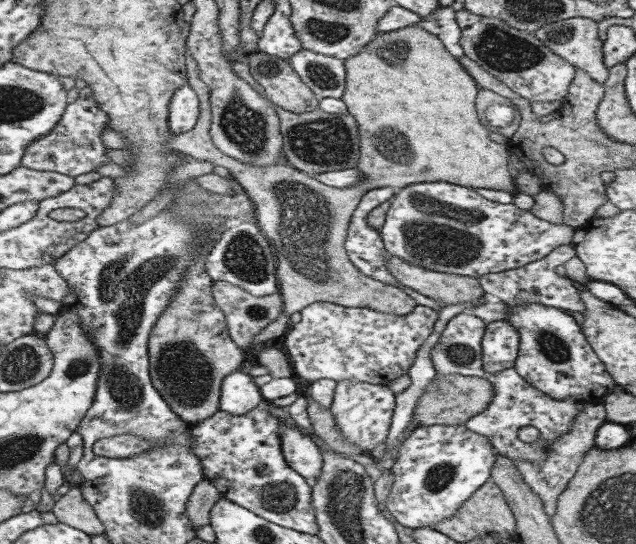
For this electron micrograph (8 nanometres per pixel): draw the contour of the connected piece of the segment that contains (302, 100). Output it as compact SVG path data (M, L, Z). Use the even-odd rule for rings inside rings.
M256 51L247 55L246 62L252 77L264 87L265 95L271 103L292 113L313 112L319 107L319 97L302 81L287 60Z

